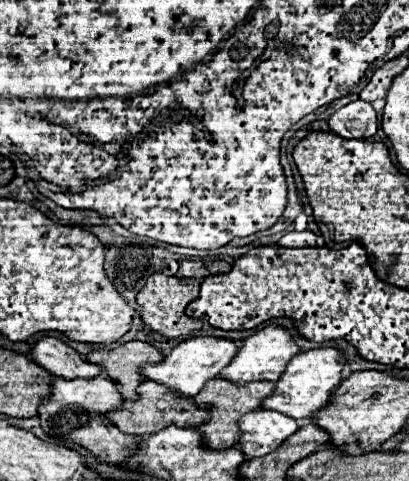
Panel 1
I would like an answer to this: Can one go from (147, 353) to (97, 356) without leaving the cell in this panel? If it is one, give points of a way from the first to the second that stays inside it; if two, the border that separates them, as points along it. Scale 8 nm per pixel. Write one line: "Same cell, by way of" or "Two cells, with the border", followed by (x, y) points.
Same cell, by way of (122, 357)

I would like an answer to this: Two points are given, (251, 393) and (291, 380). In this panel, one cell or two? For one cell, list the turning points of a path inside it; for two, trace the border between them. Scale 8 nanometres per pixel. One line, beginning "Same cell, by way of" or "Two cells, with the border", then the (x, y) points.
Two cells, with the border (262, 409), (263, 400), (265, 400), (265, 398), (268, 398), (274, 392), (276, 383)

